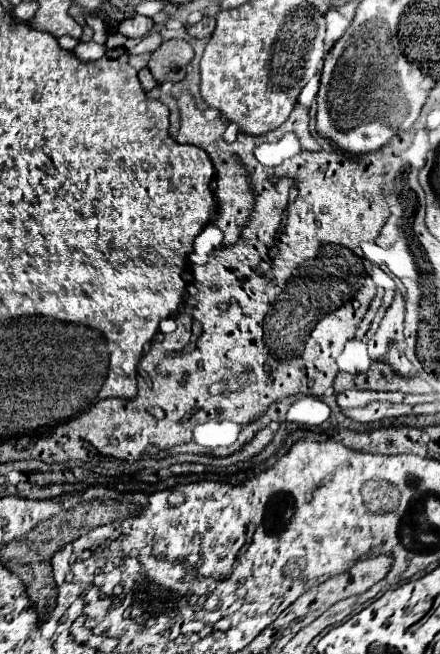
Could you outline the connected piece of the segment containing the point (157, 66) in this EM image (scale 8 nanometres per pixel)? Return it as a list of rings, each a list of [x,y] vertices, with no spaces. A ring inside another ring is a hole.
[[[172,39],[162,43],[156,51],[152,51],[148,69],[158,83],[180,81],[186,75],[186,65],[190,63],[192,55],[194,51],[186,41]]]

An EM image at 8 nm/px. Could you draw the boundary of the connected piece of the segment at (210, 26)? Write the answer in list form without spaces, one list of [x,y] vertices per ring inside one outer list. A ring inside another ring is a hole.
[[[204,17],[202,21],[194,23],[194,25],[188,25],[188,35],[190,37],[196,37],[196,39],[204,39],[204,37],[210,37],[212,31],[216,27],[216,19],[214,17]]]

